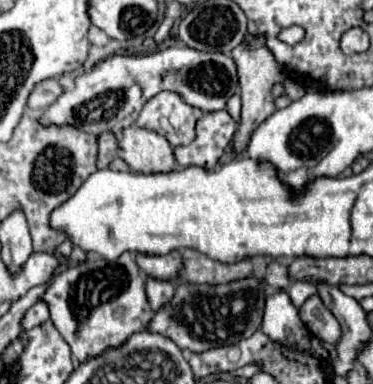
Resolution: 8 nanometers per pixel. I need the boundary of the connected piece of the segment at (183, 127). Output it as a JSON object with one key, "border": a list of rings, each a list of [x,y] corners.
{"border":[[[159,92],[153,96],[137,118],[137,126],[159,132],[169,140],[169,144],[183,146],[191,144],[197,136],[195,126],[205,116],[201,108],[195,108],[175,92]]]}

